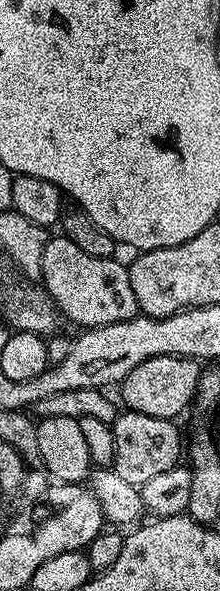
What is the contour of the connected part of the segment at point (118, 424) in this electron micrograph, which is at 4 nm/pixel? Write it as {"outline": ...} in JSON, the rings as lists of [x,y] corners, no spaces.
{"outline":[[[132,411],[118,412],[113,421],[113,438],[115,439],[115,459],[111,468],[124,482],[140,487],[148,483],[153,476],[162,471],[178,468],[183,457],[181,433],[170,419],[159,419],[155,415],[143,415]]]}

